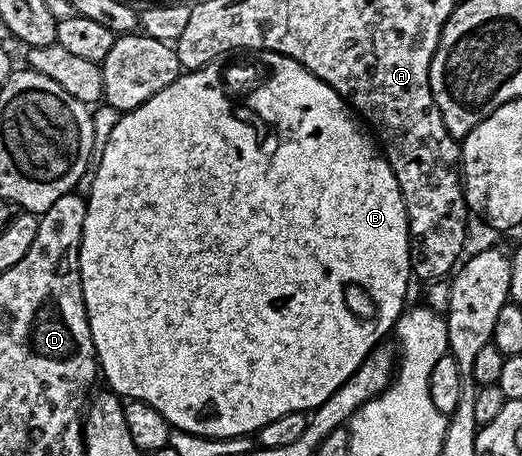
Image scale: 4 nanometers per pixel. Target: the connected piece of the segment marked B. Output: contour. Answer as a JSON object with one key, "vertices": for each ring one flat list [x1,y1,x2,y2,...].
{"vertices":[[272,53,272,69,276,69,276,77,244,105,244,109,236,109,236,105,230,103,228,91,226,88,225,78,216,70,215,64,203,65,201,69,181,72,180,78,170,87,162,87,158,95,146,99,146,103,139,105,137,109,132,109,119,118,120,122,113,127,108,133,108,142,104,145,104,150,99,150,98,160,94,165,92,177,92,190,86,193,88,206,86,207,86,223,82,231,80,240,80,286,84,296,84,306,88,312,88,322,90,323,90,335,96,348,96,360,98,362,99,372,102,377,108,380,107,388,111,392,119,395,124,399,142,401,149,404,154,411,158,411,168,420,173,430,182,433,196,433,199,437,244,437,254,435,266,423,274,423,274,419,279,419,282,415,291,413,302,413,317,409,366,359,366,355,372,352,377,345,385,340,384,337,393,332,396,322,399,321,401,313,406,308,404,296,408,293,408,281,410,282,410,266,408,263,408,216,406,207,402,199,402,191,398,187,398,179,394,171,388,166,388,160,385,159,383,152,378,148,377,142,373,140,367,132,360,130,361,122,354,116,353,110,347,101,343,101,322,79,318,79,307,69,302,67,294,59,289,57,285,61,280,61,280,53]]}

